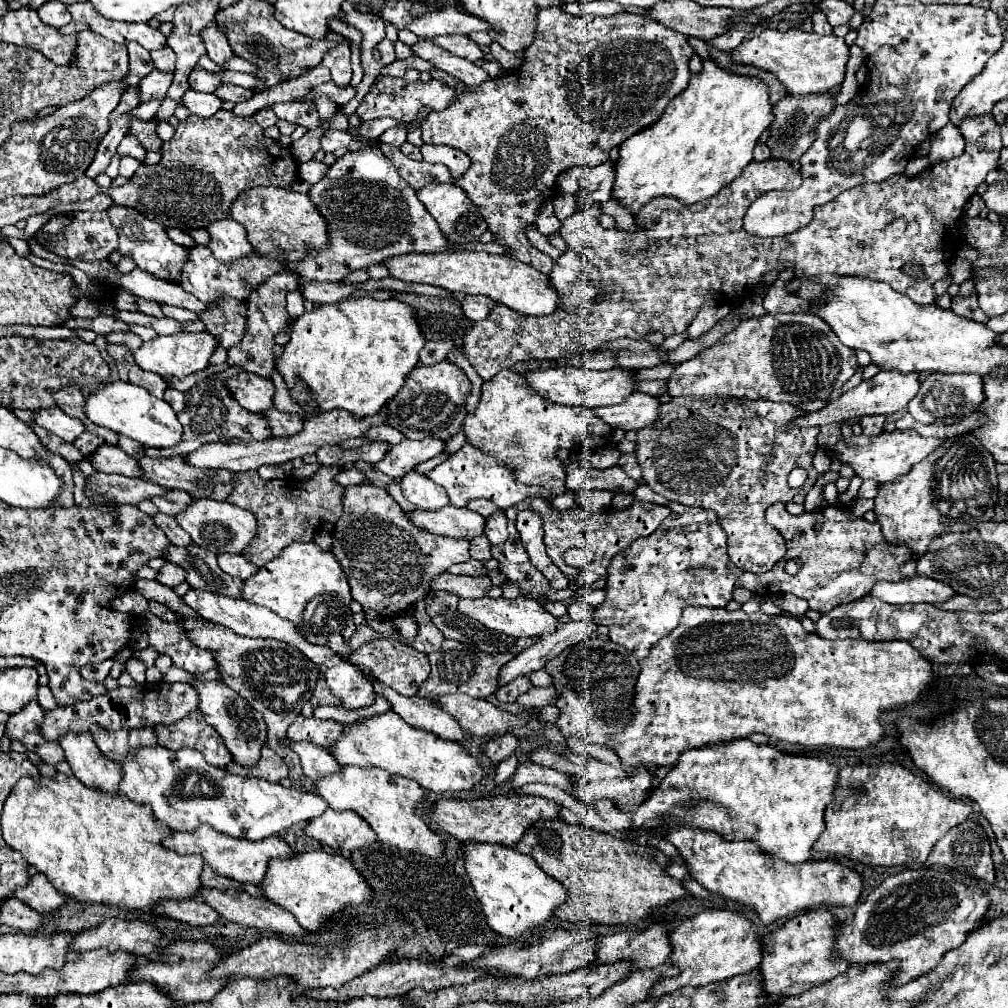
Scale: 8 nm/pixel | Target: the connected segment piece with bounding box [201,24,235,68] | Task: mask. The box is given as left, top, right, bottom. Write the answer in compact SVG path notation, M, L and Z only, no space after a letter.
M211 24L209 28L205 28L201 32L201 36L203 36L203 42L205 42L205 48L207 48L209 58L215 64L219 64L221 68L225 66L225 62L229 62L231 58L235 58L233 56L233 50L229 48L229 42L225 40L223 34L219 34L219 30L215 28L215 24Z

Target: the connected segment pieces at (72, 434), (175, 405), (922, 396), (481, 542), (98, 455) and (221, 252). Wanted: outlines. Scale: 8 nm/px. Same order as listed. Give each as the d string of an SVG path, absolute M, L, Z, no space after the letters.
M53 406L53 408L45 408L35 412L35 424L43 426L45 430L57 434L59 438L63 438L65 442L75 442L83 432L85 426L81 420L71 418L69 414L65 414L61 408Z
M167 388L163 398L165 398L165 400L171 404L171 408L173 408L175 412L181 412L181 410L185 408L185 396L183 396L183 392L179 392L179 390Z
M927 374L925 378L921 378L917 396L909 402L909 414L923 424L955 424L975 412L983 400L983 378L977 374Z
M485 536L473 538L469 552L471 552L471 558L475 558L475 560L481 560L481 562L491 560L491 544L489 544L489 540Z
M103 444L91 458L89 458L95 466L97 472L105 472L105 474L125 474L125 476L133 476L139 478L141 476L141 468L139 462L131 456L127 456L121 448Z
M231 218L209 224L207 232L211 234L209 250L223 264L231 264L239 258L255 254L255 248L249 244L245 236L245 228L241 228L241 224L237 224Z

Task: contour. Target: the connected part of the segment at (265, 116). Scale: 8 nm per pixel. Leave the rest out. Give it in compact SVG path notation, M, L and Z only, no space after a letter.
M261 110L255 114L255 120L259 126L263 128L269 128L269 126L275 126L279 122L279 118L273 114L273 110Z

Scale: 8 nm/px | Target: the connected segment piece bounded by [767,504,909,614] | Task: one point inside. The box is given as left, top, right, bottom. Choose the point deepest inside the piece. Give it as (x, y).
(842, 556)

